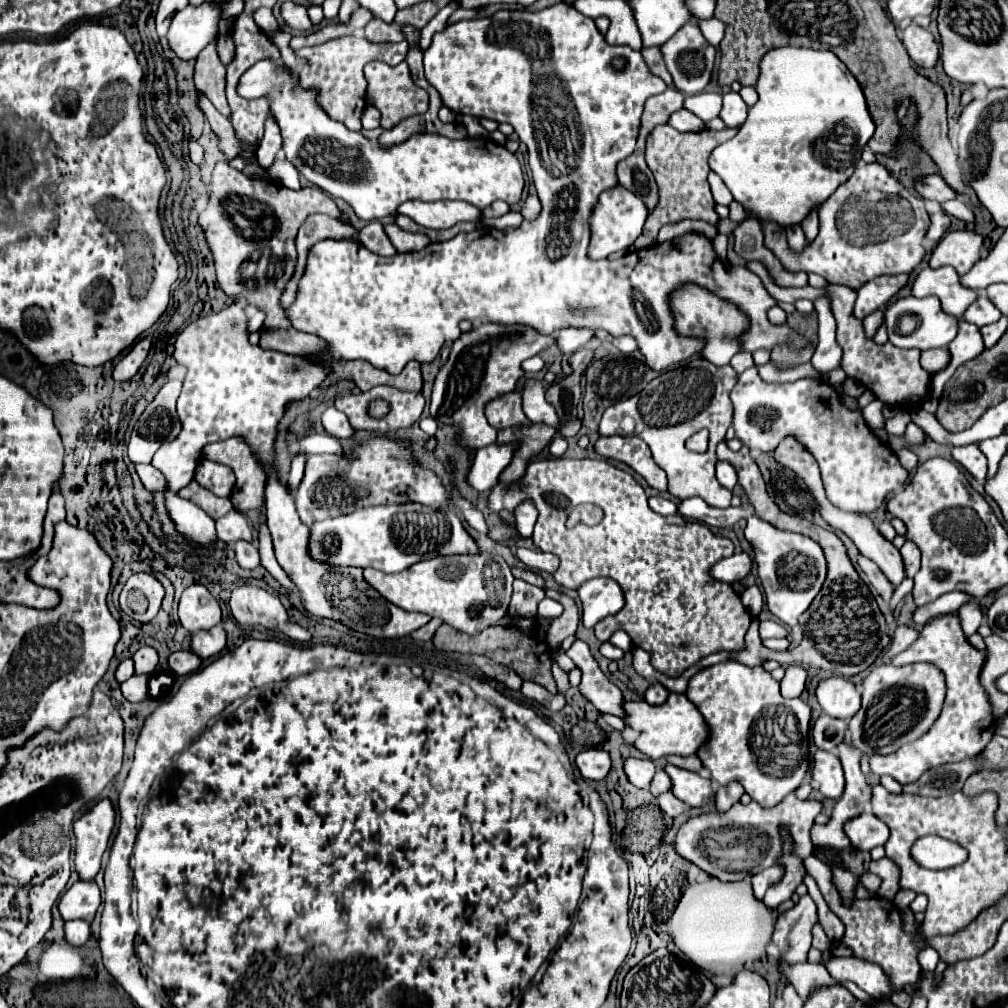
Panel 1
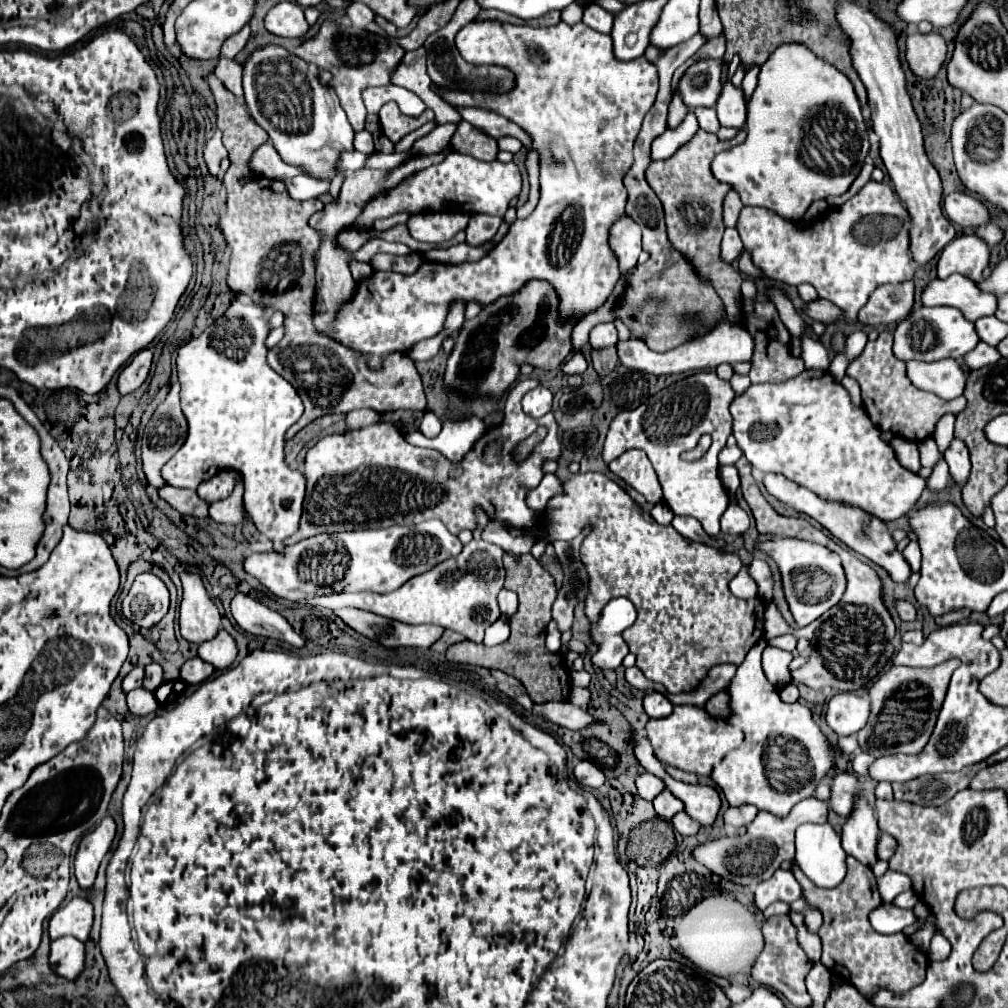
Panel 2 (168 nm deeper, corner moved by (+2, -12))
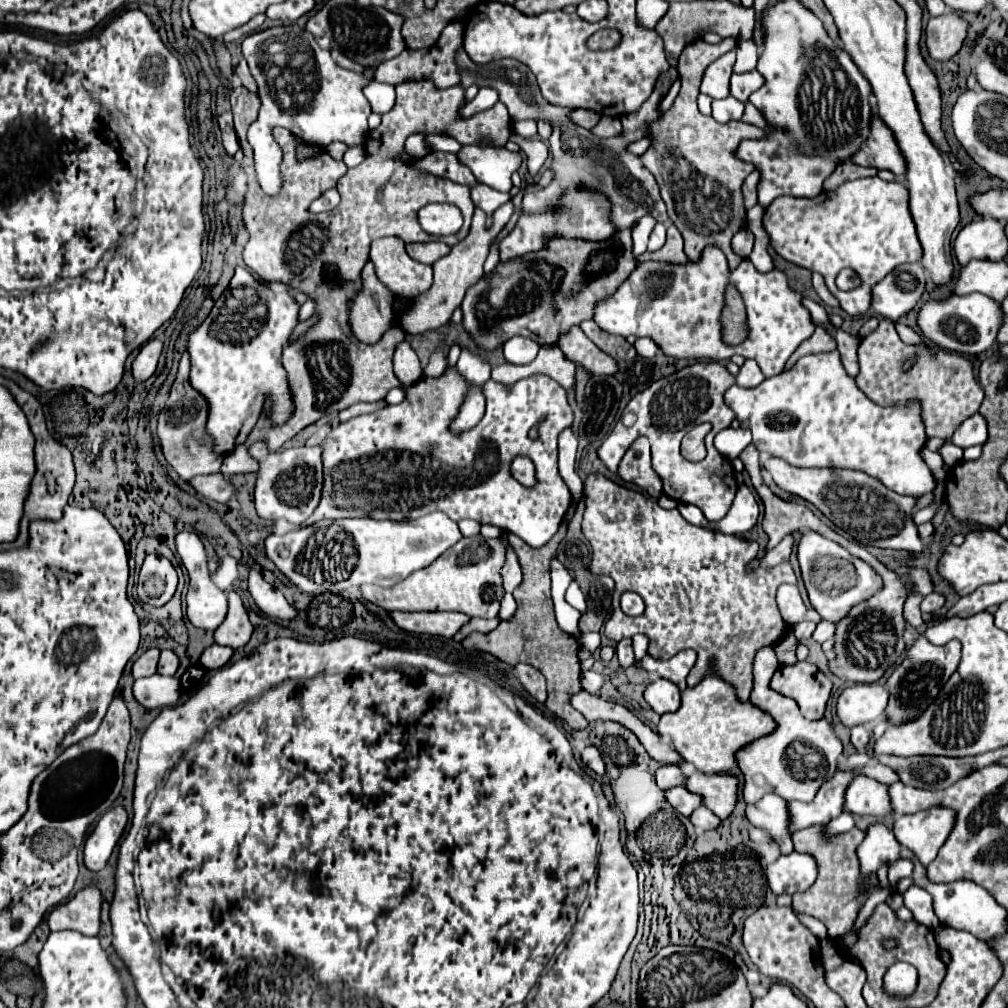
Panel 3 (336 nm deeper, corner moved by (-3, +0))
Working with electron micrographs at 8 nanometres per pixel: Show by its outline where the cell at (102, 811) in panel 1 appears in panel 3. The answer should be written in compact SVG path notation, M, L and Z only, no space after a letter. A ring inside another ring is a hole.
M114 807L102 815L96 823L92 835L86 839L84 845L84 865L90 871L104 869L106 861L110 859L114 847L118 845L124 829L128 823L128 813L124 807Z

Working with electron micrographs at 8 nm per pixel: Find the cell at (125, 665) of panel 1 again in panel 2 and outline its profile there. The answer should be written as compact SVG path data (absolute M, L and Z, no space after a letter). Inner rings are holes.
M135 667L131 673L127 673L125 675L125 679L123 679L123 683L121 683L121 687L123 687L123 691L125 693L129 693L131 689L137 689L137 687L141 687L141 681L143 681L143 667Z

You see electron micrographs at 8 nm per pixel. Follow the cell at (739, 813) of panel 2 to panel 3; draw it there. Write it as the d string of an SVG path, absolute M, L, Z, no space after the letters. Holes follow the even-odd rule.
M774 793L764 795L762 801L758 801L758 805L746 807L746 815L754 827L760 827L774 837L774 841L780 845L780 851L784 855L794 851L792 839L790 839L788 803L782 797L778 797Z

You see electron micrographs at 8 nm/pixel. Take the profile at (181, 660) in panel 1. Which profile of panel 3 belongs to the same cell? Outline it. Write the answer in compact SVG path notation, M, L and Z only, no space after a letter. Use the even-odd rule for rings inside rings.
M210 645L204 653L202 653L202 659L200 663L206 667L206 669L220 669L224 665L228 665L228 661L232 659L234 655L234 649L232 647L222 647L222 645Z

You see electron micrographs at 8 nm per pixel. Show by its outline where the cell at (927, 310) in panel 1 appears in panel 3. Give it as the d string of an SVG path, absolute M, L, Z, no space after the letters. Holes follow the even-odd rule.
M970 293L964 297L950 297L946 301L928 301L918 313L918 325L924 337L946 351L964 355L978 355L996 343L998 329L1004 323L1004 311L998 301L982 293Z

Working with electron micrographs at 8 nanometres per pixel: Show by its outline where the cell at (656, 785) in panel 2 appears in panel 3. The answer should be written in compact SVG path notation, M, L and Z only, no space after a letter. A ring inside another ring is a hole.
M664 765L656 771L656 783L660 789L672 789L672 787L678 787L678 785L684 785L686 777L684 773L680 771L678 765Z

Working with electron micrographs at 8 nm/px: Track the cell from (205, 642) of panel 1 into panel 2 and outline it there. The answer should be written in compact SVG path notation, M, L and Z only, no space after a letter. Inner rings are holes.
M221 629L217 637L201 643L197 653L205 663L211 663L215 669L227 669L237 657L237 645L233 637Z

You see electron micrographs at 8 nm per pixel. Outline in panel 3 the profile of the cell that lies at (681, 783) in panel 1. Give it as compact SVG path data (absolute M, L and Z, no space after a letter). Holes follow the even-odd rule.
M694 771L686 779L686 789L704 797L704 805L714 811L720 819L732 815L738 801L738 777L734 775L704 775Z

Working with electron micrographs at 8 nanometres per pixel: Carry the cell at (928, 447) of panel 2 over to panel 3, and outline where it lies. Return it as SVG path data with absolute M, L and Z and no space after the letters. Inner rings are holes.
M946 443L946 445L940 449L940 455L944 457L944 461L946 461L948 467L954 467L954 465L958 465L958 463L962 461L964 451L962 451L960 447L954 447L952 443Z

